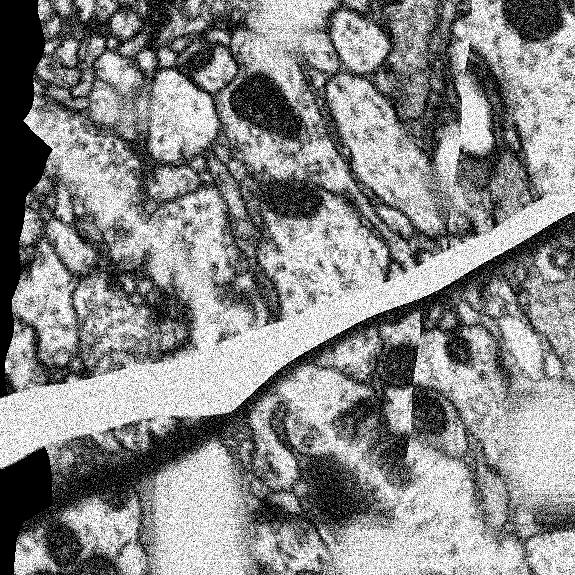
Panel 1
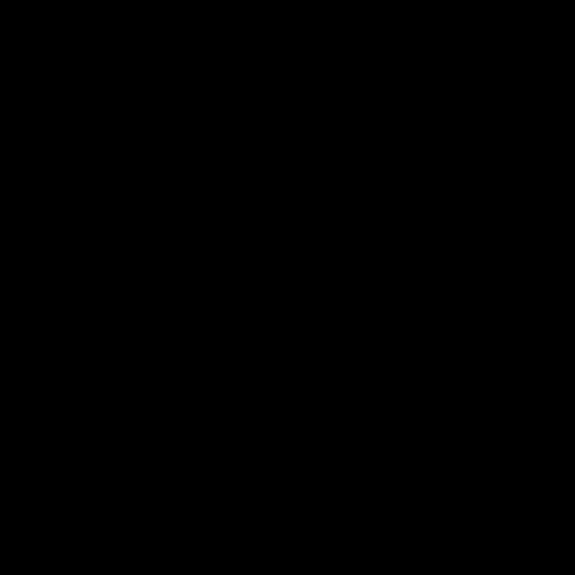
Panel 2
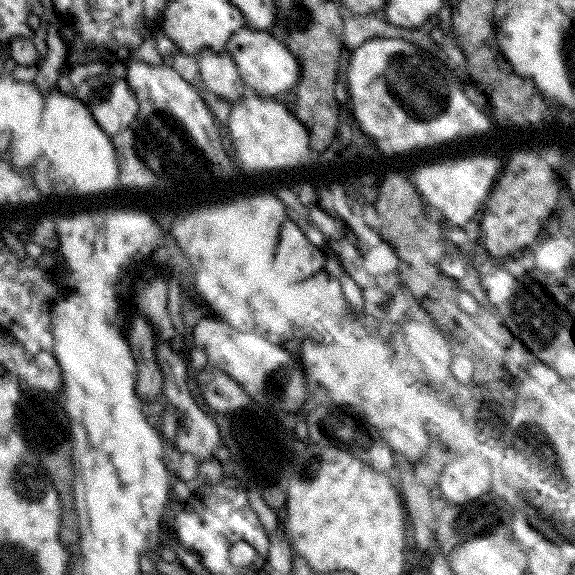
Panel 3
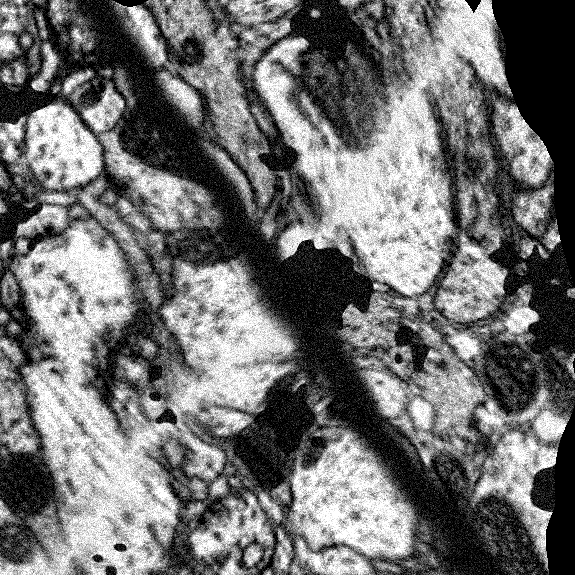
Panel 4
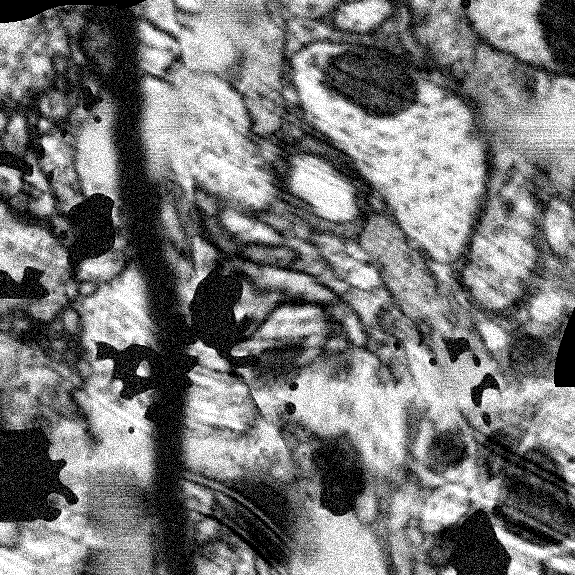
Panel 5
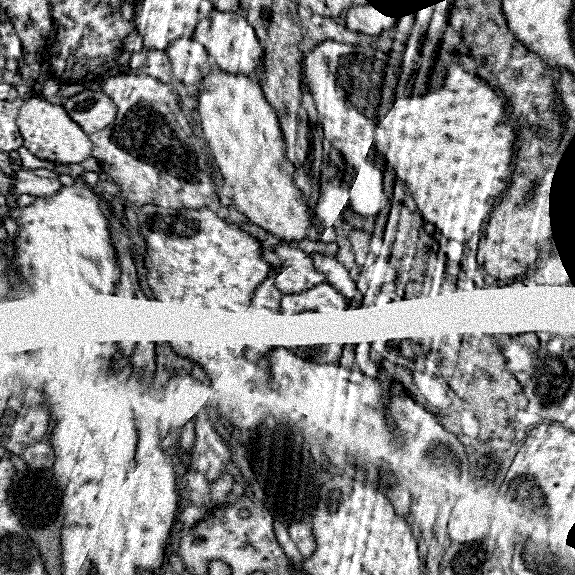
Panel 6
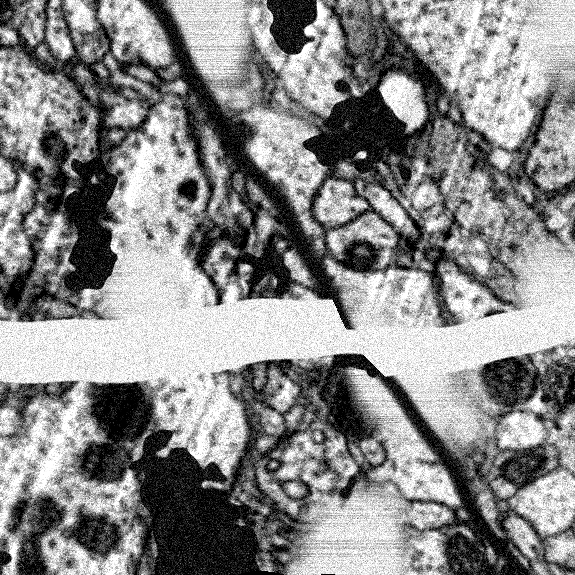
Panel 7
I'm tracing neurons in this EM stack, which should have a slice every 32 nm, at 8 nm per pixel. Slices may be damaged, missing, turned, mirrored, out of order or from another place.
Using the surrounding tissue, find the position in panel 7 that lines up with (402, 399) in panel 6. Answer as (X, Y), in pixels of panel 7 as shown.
(456, 282)

